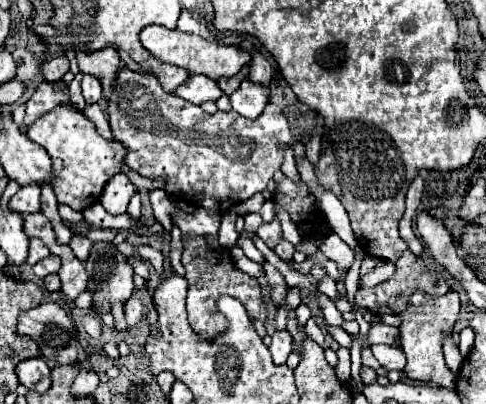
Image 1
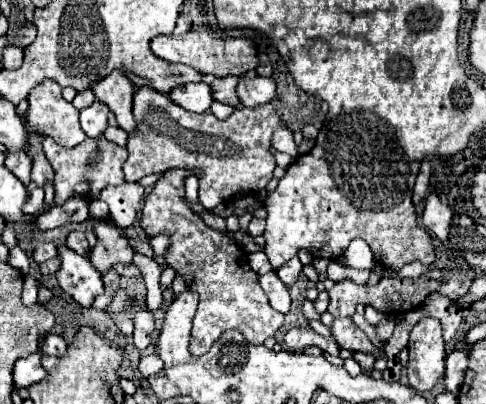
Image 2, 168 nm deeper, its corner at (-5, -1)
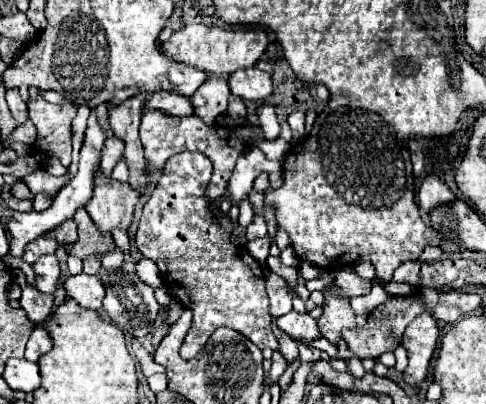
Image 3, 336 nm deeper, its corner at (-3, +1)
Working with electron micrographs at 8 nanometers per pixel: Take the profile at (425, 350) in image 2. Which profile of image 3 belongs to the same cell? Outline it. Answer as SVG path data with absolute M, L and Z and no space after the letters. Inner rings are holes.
M430 312L416 316L408 324L402 336L402 346L408 350L408 366L404 370L406 384L418 388L426 380L430 360L436 350L436 342L438 342L438 324Z

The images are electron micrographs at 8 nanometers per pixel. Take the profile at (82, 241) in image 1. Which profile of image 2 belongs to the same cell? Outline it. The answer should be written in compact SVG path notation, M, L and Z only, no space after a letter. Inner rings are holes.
M70 232L68 236L66 236L66 248L70 248L70 250L74 250L74 252L78 252L78 254L86 254L86 248L88 248L88 242L86 242L86 234L84 232Z

